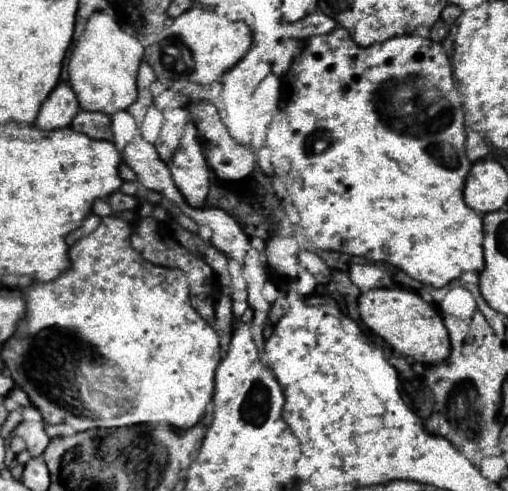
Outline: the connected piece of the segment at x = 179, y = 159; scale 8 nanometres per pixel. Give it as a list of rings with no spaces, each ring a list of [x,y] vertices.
[[[193,124],[187,126],[183,140],[169,162],[169,170],[177,190],[191,208],[203,208],[209,196],[209,166],[195,138]]]

